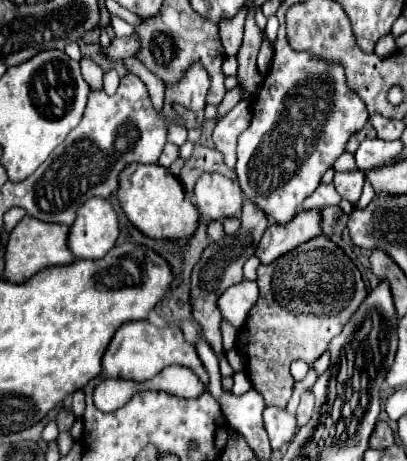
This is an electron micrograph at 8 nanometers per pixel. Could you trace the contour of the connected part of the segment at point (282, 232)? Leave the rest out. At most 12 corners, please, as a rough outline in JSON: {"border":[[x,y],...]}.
{"border":[[320,210],[270,224],[258,244],[260,262],[320,234]]}

